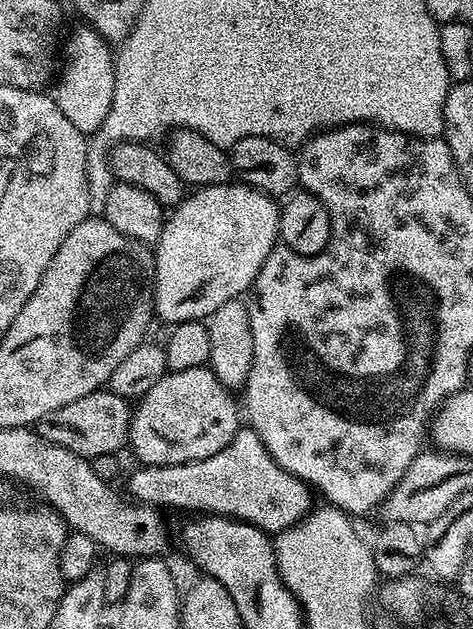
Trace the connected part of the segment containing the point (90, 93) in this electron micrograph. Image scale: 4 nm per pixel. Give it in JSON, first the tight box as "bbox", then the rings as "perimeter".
{"bbox":[54,27,116,135],"perimeter":[[[91,27],[76,29],[72,34],[67,34],[62,45],[62,68],[55,78],[54,96],[58,103],[58,111],[78,127],[86,135],[95,135],[106,123],[106,115],[110,115],[110,107],[114,99],[114,75],[116,62],[114,49],[105,41],[98,31]]]}

